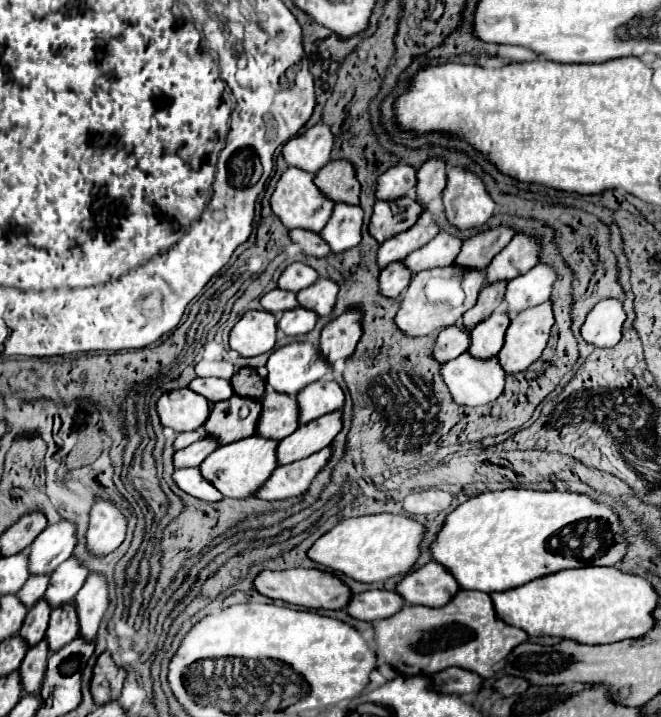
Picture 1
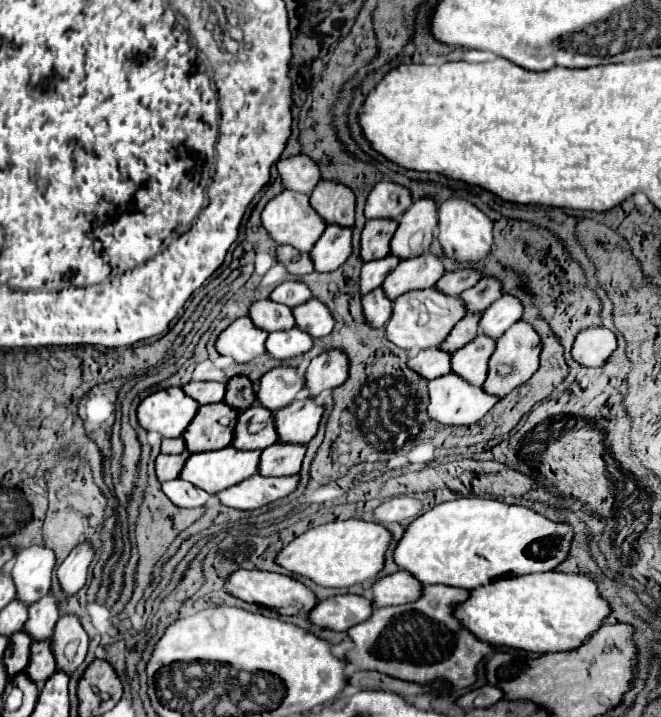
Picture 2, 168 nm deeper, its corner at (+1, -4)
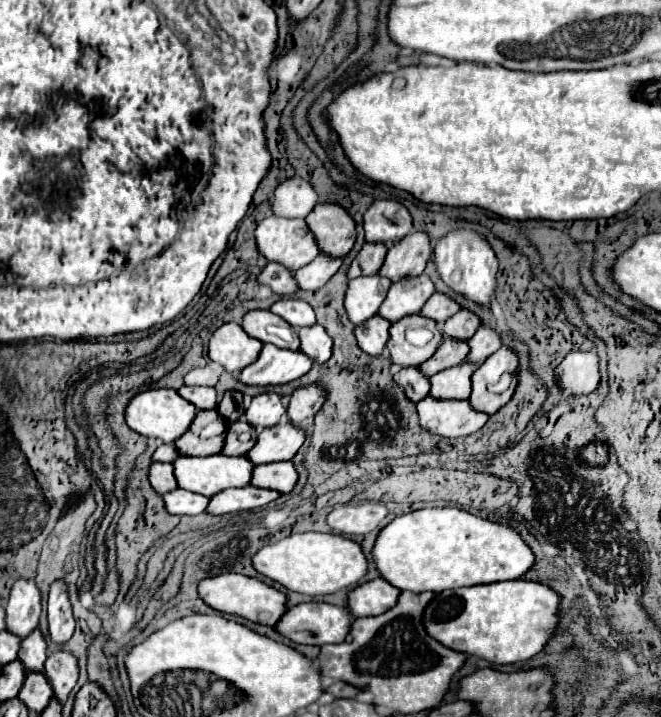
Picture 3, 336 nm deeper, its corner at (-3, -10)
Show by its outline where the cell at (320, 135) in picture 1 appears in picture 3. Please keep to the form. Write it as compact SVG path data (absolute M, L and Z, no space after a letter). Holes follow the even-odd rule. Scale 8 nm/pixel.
M299 177L283 181L273 195L271 211L273 215L287 219L305 219L317 205L317 193L313 187Z

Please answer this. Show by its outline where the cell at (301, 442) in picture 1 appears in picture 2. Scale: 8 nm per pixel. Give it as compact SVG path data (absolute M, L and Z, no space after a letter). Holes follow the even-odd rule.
M275 443L261 453L261 475L265 477L281 477L295 475L301 469L307 445L291 445L291 443Z

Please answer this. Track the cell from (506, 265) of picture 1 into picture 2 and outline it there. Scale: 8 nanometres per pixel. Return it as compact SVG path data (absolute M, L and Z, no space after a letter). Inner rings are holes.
M483 277L475 287L461 293L461 299L467 305L469 313L485 311L493 301L503 295L503 283L497 277Z

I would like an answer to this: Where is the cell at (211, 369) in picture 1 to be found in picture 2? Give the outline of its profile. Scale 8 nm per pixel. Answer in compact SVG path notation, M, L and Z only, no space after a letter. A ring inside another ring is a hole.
M203 361L203 363L199 363L197 367L195 367L195 371L193 371L193 379L195 381L229 381L227 377L225 377L225 373L221 371L221 369L217 369L211 361Z

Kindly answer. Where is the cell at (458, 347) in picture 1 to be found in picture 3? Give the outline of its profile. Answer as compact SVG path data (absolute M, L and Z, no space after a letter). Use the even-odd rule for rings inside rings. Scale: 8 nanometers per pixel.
M403 367L399 373L393 375L393 379L405 389L407 399L411 399L413 403L429 395L429 389L431 389L429 379L417 367Z

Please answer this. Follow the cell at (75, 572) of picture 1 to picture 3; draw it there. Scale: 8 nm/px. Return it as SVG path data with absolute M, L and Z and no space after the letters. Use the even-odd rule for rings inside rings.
M35 629L19 649L19 661L25 667L25 673L43 673L43 663L47 659L47 643L39 629Z

